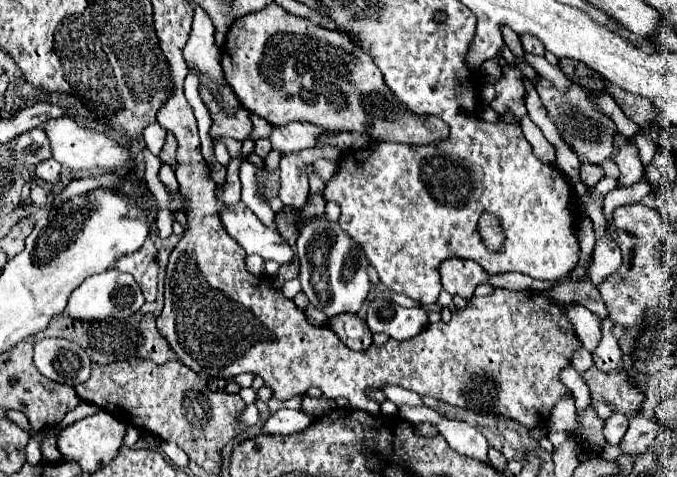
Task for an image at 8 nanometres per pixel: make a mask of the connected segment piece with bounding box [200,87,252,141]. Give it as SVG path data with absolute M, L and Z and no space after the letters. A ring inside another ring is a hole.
M200 87L200 95L202 95L204 103L208 105L212 121L214 121L212 129L210 129L210 135L214 141L218 141L222 135L228 135L234 139L248 139L250 137L252 121L250 121L250 113L246 109L240 107L234 115L226 115L218 107L218 103L212 97L212 93L208 91L208 87Z

